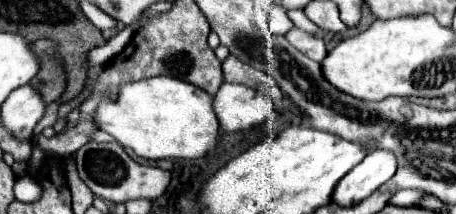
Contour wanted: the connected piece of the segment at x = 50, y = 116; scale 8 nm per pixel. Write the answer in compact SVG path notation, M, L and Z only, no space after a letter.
M50 102L50 104L46 106L46 112L44 112L40 124L36 124L36 128L34 128L34 134L42 132L46 126L52 126L52 124L56 122L56 110L58 110L58 104L56 104L56 102Z

